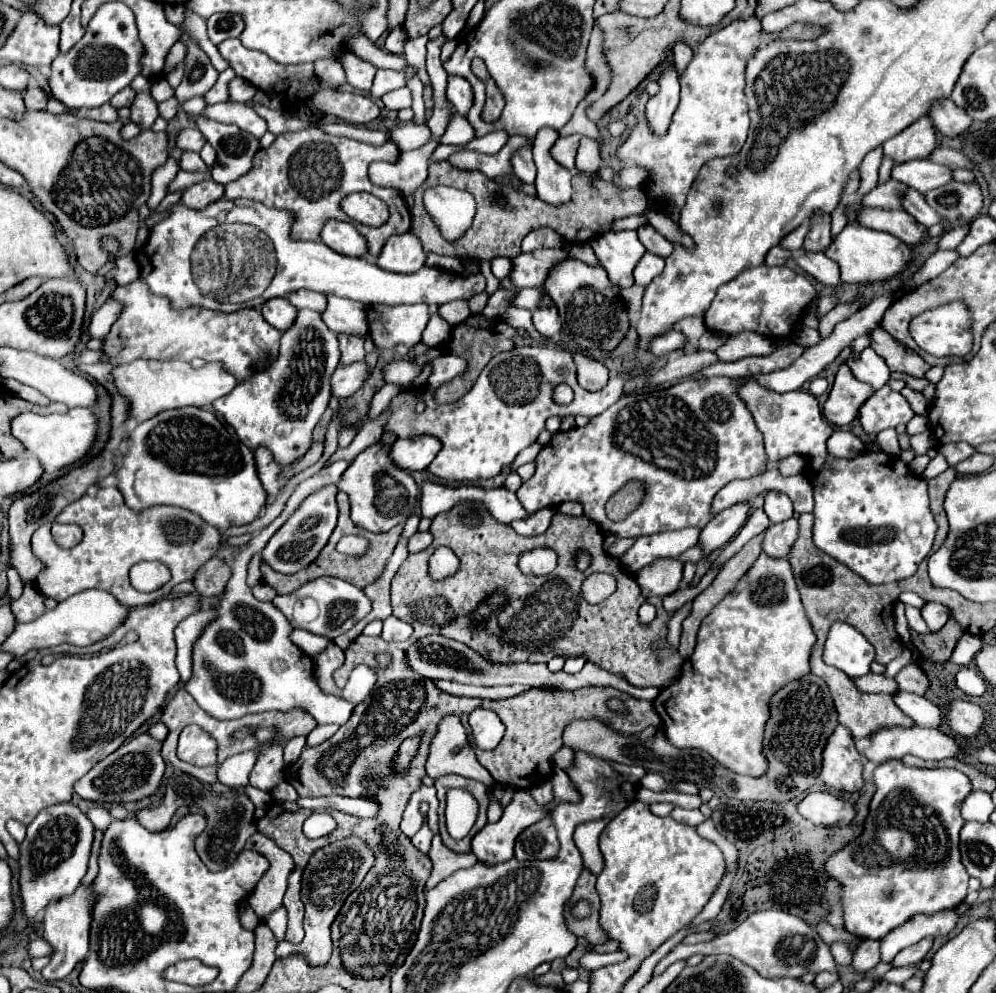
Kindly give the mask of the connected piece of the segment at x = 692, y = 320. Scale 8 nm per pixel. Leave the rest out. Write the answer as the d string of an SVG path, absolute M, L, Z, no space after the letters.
M684 317L674 327L680 333L686 335L686 341L698 341L704 335L704 331L706 331L706 325L704 325L702 317Z

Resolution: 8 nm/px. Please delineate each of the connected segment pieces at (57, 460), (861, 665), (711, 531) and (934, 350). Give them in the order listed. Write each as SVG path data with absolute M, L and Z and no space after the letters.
M74 407L64 415L36 415L22 413L12 419L12 435L24 445L24 449L34 455L46 473L58 473L60 469L76 463L84 457L96 435L96 417L88 407Z
M836 621L832 623L824 643L824 661L850 677L860 677L870 671L874 647L852 625Z
M746 501L746 503L736 503L730 509L720 511L702 529L702 535L700 535L698 543L704 547L704 551L712 553L714 549L726 545L742 529L742 525L746 523L746 519L750 515L750 509L752 509L752 503Z
M950 301L946 305L934 307L924 311L922 315L914 317L910 323L910 333L914 341L918 343L920 349L934 357L964 357L970 353L974 345L974 335L972 335L972 311L964 301Z

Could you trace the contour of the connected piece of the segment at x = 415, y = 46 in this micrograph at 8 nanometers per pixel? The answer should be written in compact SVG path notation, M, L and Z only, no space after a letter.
M424 35L416 39L410 39L407 41L404 47L404 56L409 65L418 67L418 77L420 81L424 83L424 87L432 87L430 85L430 79L428 79L428 73L426 71L426 45L428 42L428 36Z

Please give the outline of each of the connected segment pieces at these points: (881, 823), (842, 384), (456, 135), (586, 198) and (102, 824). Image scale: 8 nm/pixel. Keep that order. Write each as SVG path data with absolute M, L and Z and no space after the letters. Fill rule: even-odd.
M890 761L874 769L874 787L876 793L870 801L870 813L862 833L844 849L832 853L824 863L826 875L840 885L844 929L862 939L882 939L916 913L938 913L958 907L968 889L968 875L960 863L958 833L964 823L960 817L960 801L972 791L970 779L956 769L918 769ZM886 891L892 891L892 895L886 897Z
M846 363L840 365L836 373L836 381L824 403L824 417L832 425L850 425L856 417L860 407L874 395L874 389L862 381L858 381Z
M454 111L452 119L450 119L450 125L448 125L448 129L446 129L444 137L442 137L442 143L464 145L464 143L468 143L472 137L474 137L474 131L472 131L470 123L468 123L462 115L458 115L458 113Z
M432 161L430 163L430 175L426 183L416 191L416 203L412 207L412 233L422 241L424 251L438 253L438 255L452 255L452 257L470 257L470 259L492 259L492 257L514 257L520 253L522 239L538 227L550 227L558 231L568 243L584 243L592 241L594 237L608 231L608 225L612 219L628 217L628 215L640 215L646 211L646 193L640 187L634 189L616 189L614 183L606 183L596 175L590 175L586 181L586 175L574 175L574 195L564 205L550 205L538 197L526 195L522 191L516 191L510 185L504 185L500 181L488 179L480 171L468 171L458 169L450 165L448 161ZM436 185L446 185L454 189L464 189L474 195L476 199L476 217L472 227L456 241L446 241L440 235L440 229L430 219L430 213L424 207L424 191Z
M92 807L92 809L88 809L86 817L94 823L94 827L98 827L102 831L110 825L110 815L108 815L108 811L104 807Z

